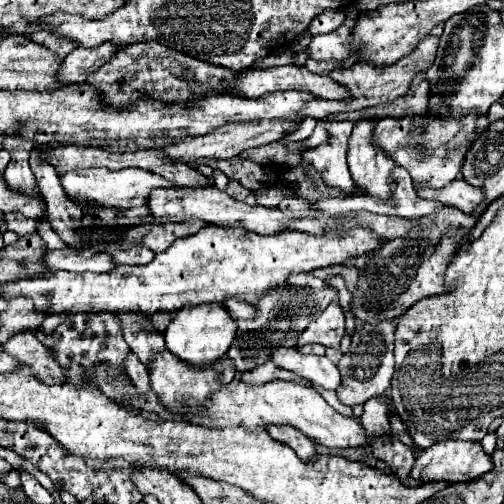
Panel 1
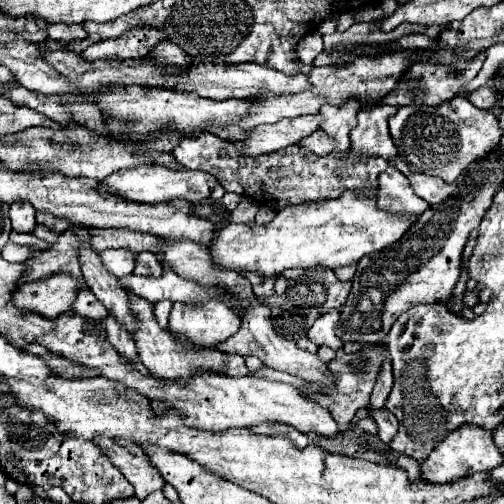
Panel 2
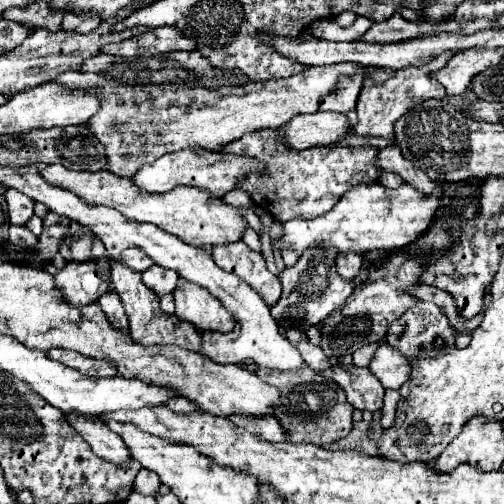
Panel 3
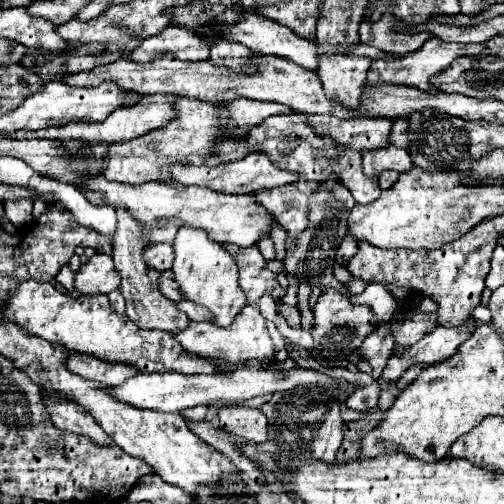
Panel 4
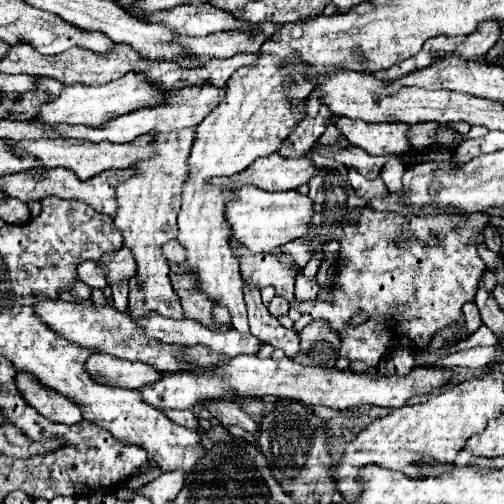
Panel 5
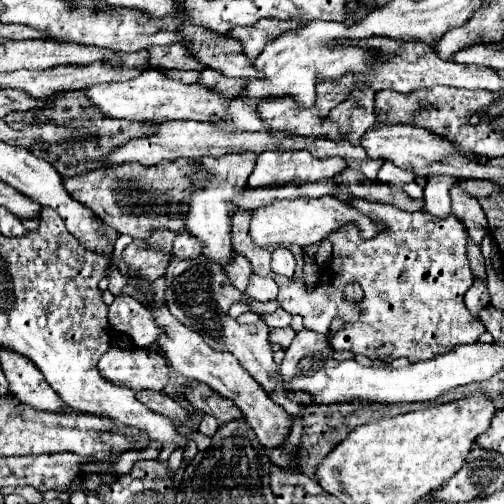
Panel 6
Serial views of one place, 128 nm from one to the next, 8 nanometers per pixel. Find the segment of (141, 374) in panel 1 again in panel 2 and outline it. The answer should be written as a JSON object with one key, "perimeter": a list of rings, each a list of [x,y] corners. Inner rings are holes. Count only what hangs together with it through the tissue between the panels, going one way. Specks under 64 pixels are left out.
{"perimeter":[[[106,316],[104,328],[108,332],[110,344],[118,350],[118,354],[128,362],[136,362],[138,352],[136,352],[136,344],[134,344],[132,336],[128,336],[128,332],[124,332],[124,328],[120,328],[120,324],[116,324],[116,320],[112,320],[112,316]]]}

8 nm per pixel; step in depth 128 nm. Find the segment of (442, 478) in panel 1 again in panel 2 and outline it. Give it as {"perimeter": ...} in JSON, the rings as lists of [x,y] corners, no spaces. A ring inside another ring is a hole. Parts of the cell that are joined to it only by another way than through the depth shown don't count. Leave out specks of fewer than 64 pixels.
{"perimeter":[[[458,428],[450,436],[446,436],[422,462],[420,476],[426,482],[454,482],[464,476],[472,476],[478,472],[490,472],[492,468],[500,466],[500,452],[492,442],[492,432],[482,432],[480,428]]]}

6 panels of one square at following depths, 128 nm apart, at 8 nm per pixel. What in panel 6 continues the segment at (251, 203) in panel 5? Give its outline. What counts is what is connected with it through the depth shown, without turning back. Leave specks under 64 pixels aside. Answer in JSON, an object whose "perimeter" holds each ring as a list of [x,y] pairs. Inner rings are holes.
{"perimeter":[[[334,196],[274,200],[272,204],[250,212],[250,238],[260,248],[266,248],[270,244],[298,244],[304,248],[312,242],[324,240],[330,232],[334,232],[336,228],[340,228],[342,224],[348,224],[348,222],[352,222],[360,228],[362,238],[370,238],[380,230],[368,216],[360,214],[350,204],[344,204]]]}

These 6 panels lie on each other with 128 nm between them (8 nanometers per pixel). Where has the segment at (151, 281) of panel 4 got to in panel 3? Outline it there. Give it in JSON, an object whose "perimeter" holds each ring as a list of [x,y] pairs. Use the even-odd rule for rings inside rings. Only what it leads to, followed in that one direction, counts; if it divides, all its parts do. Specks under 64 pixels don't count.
{"perimeter":[[[112,264],[112,284],[118,292],[118,296],[122,298],[122,304],[126,308],[128,320],[130,320],[130,336],[136,344],[142,346],[180,346],[192,352],[200,352],[202,348],[202,340],[200,340],[200,332],[192,330],[190,324],[180,324],[180,320],[176,320],[174,314],[164,314],[160,310],[158,304],[158,296],[144,286],[144,282],[140,280],[140,272],[132,272],[130,268],[124,268],[122,264]]]}

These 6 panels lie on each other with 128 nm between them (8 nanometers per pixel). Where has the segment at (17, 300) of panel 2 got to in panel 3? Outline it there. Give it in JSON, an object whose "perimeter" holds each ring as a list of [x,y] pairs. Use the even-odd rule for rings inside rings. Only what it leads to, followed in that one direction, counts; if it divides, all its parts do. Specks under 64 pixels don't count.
{"perimeter":[[[92,260],[84,264],[66,262],[66,266],[56,272],[54,282],[62,298],[72,306],[92,304],[108,290],[104,276],[100,276],[100,270]]]}

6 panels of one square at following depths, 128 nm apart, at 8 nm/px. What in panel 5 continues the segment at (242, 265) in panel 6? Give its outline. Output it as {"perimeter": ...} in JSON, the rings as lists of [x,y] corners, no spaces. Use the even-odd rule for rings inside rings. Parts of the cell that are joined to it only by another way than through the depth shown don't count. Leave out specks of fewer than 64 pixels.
{"perimeter":[[[244,284],[244,300],[248,306],[248,318],[250,318],[250,332],[254,336],[260,336],[266,344],[272,344],[274,348],[282,348],[290,358],[300,354],[300,338],[298,332],[284,328],[262,304],[260,292],[256,288],[248,288]]]}

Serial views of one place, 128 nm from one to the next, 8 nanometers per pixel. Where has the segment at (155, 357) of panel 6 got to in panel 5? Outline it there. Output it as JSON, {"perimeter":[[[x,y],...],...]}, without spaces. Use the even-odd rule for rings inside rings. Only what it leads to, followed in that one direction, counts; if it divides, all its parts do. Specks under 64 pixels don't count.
{"perimeter":[[[90,356],[84,366],[88,376],[92,376],[92,380],[96,380],[98,384],[120,386],[120,388],[140,388],[140,384],[148,384],[156,380],[156,376],[162,376],[160,372],[148,368],[148,364],[130,362],[130,360],[112,360],[112,356]]]}

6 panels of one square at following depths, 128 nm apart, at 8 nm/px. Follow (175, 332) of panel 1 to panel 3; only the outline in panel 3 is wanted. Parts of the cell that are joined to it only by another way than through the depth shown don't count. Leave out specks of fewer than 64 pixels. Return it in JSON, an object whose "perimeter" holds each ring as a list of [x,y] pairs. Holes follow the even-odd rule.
{"perimeter":[[[178,280],[174,298],[174,314],[180,320],[190,322],[198,332],[232,332],[235,325],[232,314],[206,288]]]}

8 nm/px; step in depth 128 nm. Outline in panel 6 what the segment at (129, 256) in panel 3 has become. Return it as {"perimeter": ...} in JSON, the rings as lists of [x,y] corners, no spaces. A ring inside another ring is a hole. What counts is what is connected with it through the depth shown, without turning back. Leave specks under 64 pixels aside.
{"perimeter":[[[178,234],[174,240],[174,256],[182,260],[196,258],[200,256],[200,244],[196,244],[196,240],[192,240],[192,236],[188,234]]]}

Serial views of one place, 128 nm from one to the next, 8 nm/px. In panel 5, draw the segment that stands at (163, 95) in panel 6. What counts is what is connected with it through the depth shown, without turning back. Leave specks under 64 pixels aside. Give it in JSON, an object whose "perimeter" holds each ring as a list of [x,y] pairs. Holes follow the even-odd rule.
{"perimeter":[[[128,72],[122,78],[116,78],[104,86],[84,86],[84,84],[74,84],[66,86],[56,100],[50,100],[40,106],[38,114],[30,122],[38,124],[48,124],[48,126],[58,126],[58,124],[86,124],[86,126],[102,126],[108,120],[134,112],[144,106],[158,104],[162,100],[162,90],[154,88],[144,80],[144,76]]]}

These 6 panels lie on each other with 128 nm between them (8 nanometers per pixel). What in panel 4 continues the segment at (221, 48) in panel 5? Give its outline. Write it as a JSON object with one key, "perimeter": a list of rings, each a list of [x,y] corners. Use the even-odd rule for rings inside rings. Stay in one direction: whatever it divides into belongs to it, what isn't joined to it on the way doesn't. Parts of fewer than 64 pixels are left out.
{"perimeter":[[[174,24],[166,26],[160,34],[146,38],[136,50],[126,56],[134,62],[150,62],[166,52],[186,62],[208,60],[208,46],[200,40],[200,36],[192,36],[188,28],[176,28]]]}

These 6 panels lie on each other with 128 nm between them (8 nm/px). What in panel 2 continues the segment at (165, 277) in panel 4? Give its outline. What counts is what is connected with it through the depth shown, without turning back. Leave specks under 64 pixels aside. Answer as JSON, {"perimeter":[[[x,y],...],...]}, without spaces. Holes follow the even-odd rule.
{"perimeter":[[[140,252],[136,256],[136,264],[134,264],[134,274],[140,276],[160,276],[160,262],[156,258],[156,254],[150,252]]]}

